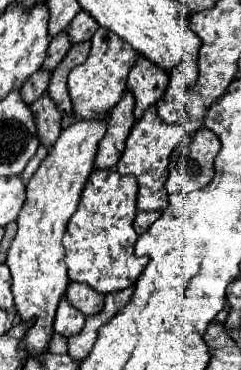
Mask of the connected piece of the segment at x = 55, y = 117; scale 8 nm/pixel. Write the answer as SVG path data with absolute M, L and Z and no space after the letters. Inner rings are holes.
M41 96L39 100L35 100L31 104L31 112L33 112L33 118L35 118L39 142L47 148L53 146L55 140L59 138L59 134L61 134L61 120L63 120L57 106L51 102L51 98Z

